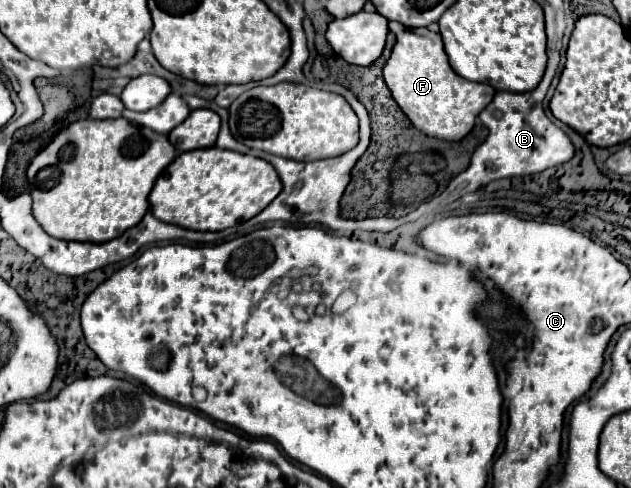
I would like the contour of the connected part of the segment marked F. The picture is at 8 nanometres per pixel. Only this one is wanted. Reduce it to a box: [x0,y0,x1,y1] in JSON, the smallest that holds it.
[383,21,495,141]

